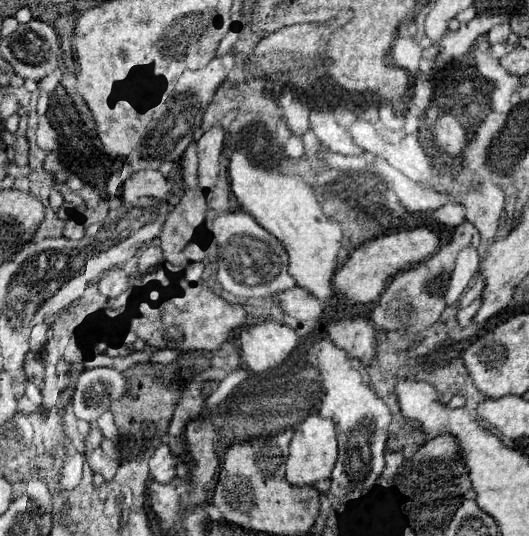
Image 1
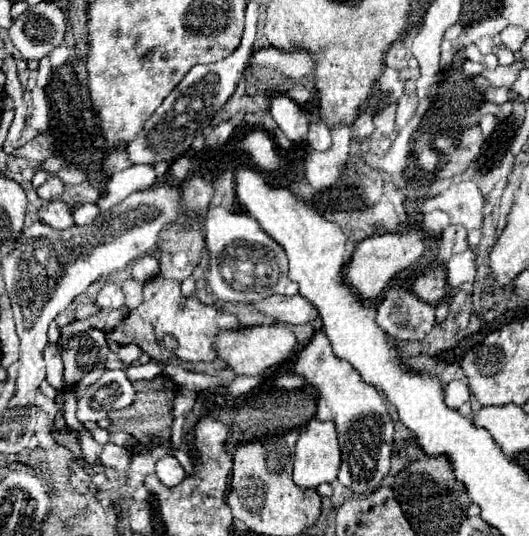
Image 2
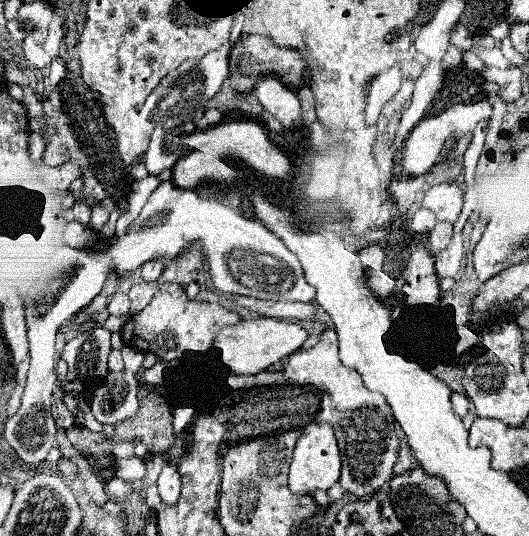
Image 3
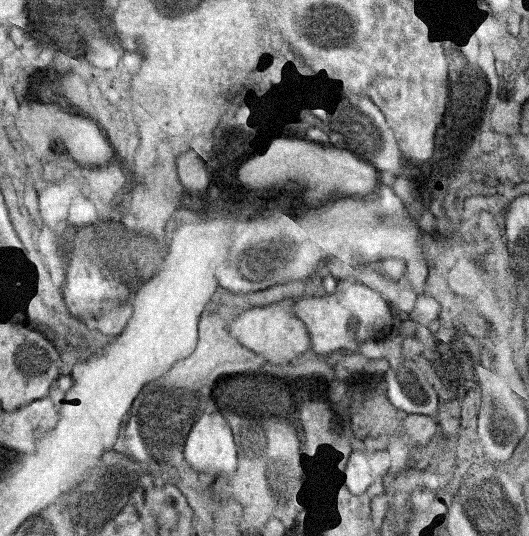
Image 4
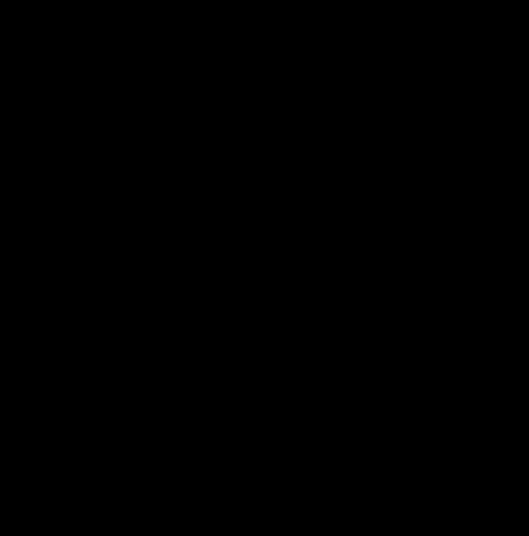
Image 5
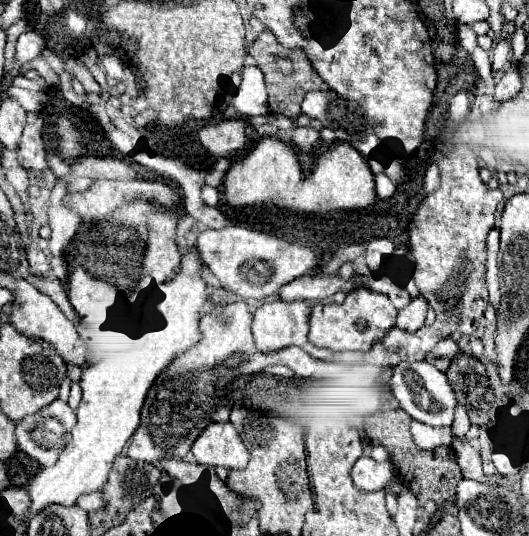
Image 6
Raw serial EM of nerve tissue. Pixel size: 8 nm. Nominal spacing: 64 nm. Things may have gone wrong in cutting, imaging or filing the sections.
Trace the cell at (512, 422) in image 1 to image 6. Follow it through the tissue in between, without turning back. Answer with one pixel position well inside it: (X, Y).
(43, 435)

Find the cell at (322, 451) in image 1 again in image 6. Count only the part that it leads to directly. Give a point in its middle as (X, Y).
(218, 446)

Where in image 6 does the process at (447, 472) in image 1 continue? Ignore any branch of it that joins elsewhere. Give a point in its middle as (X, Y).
(130, 481)

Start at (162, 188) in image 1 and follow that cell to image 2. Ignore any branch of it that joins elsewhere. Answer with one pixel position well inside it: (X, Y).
(139, 177)

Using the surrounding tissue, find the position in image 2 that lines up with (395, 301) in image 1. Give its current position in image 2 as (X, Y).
(393, 304)

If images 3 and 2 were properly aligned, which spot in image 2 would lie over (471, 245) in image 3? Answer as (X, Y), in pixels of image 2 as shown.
(490, 248)

